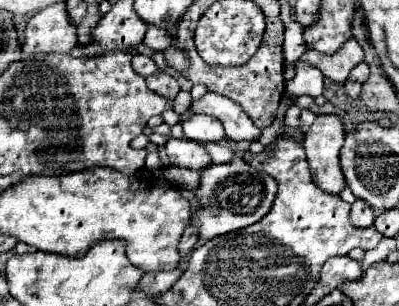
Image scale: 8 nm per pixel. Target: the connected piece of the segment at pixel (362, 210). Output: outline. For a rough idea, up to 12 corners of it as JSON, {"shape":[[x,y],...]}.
{"shape":[[356,199],[350,211],[352,225],[366,229],[374,225],[374,211]]}

